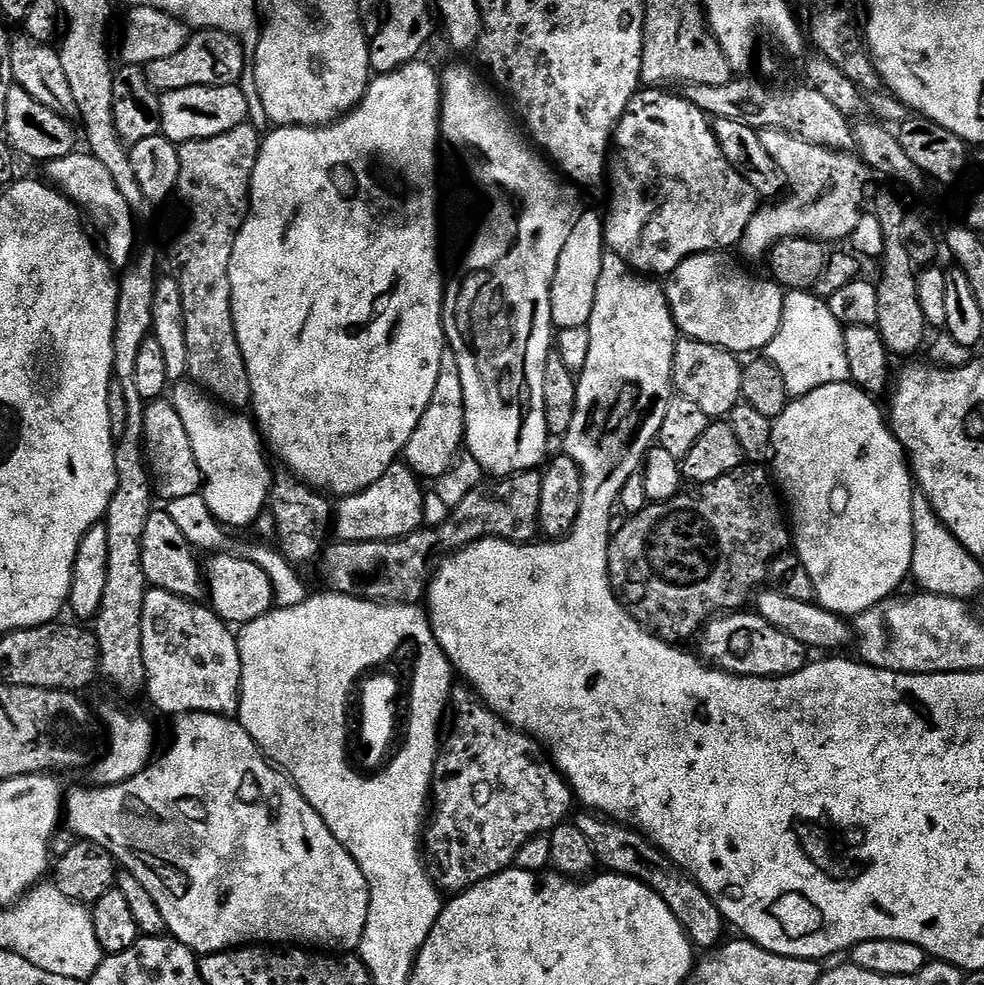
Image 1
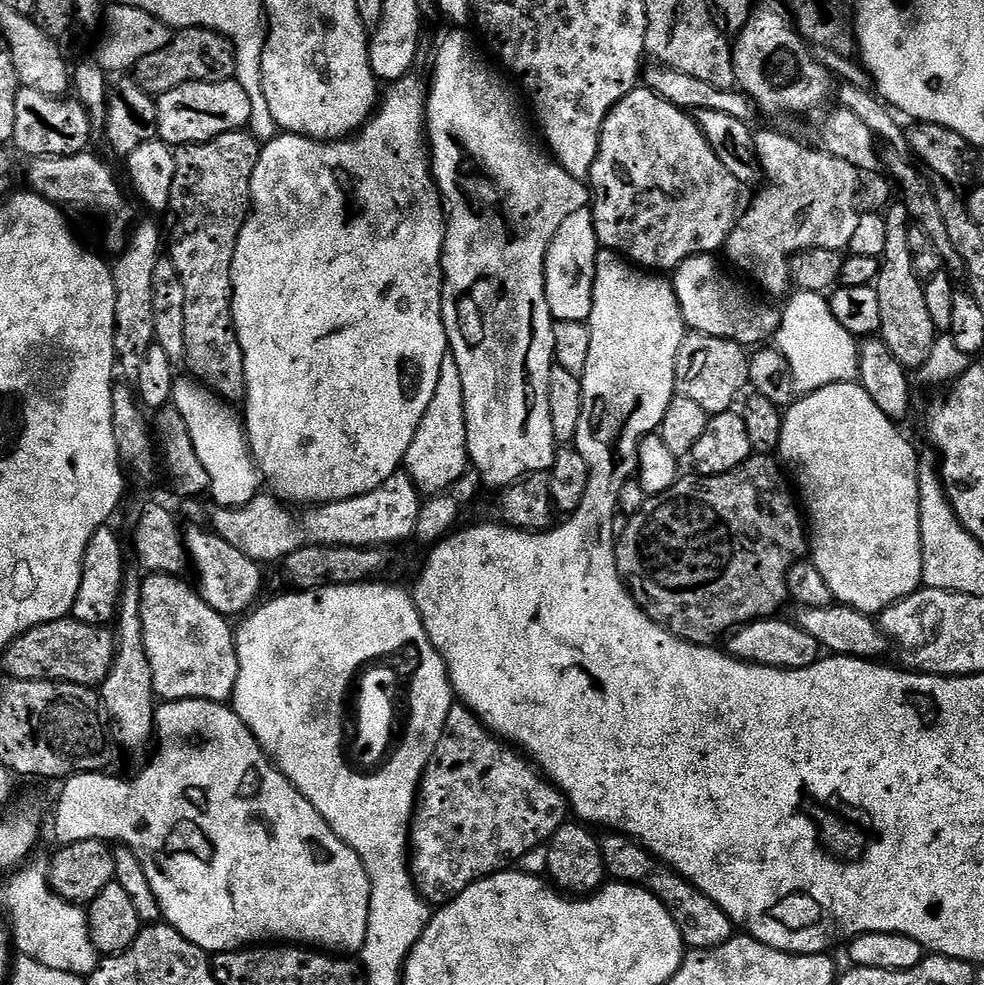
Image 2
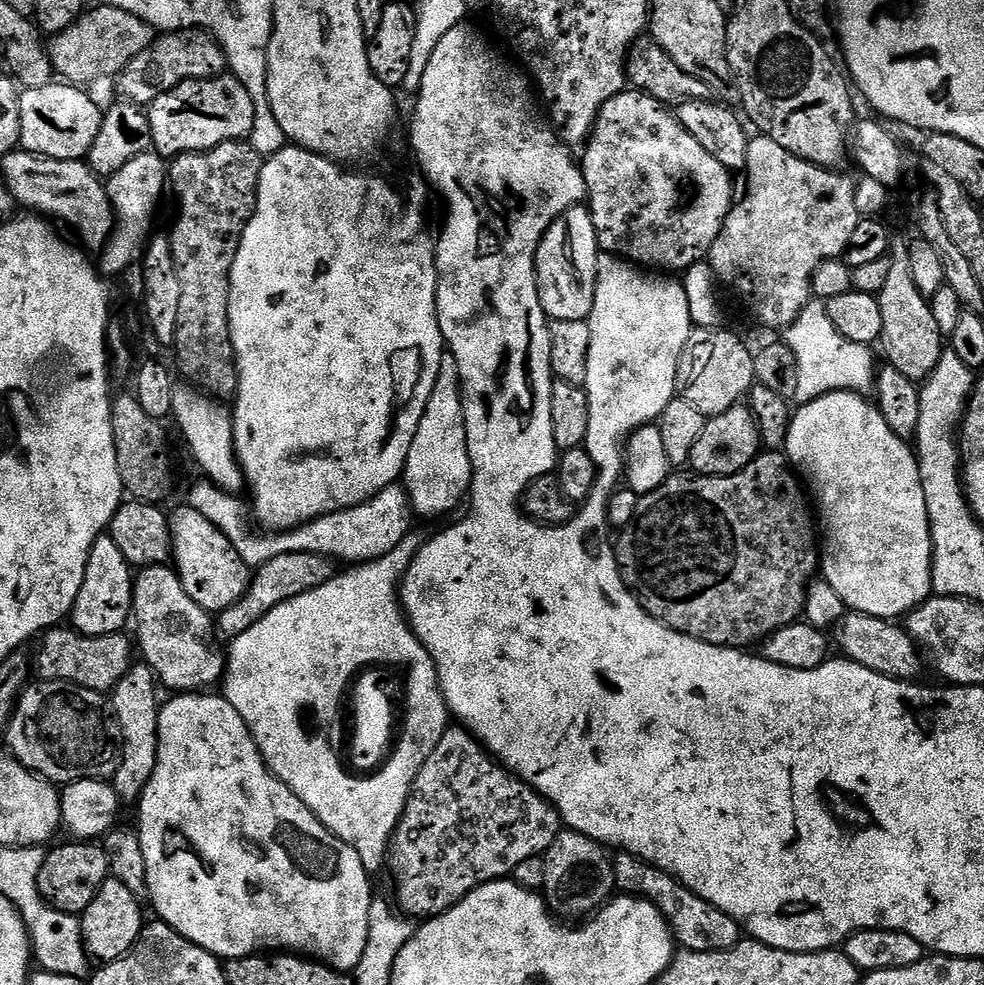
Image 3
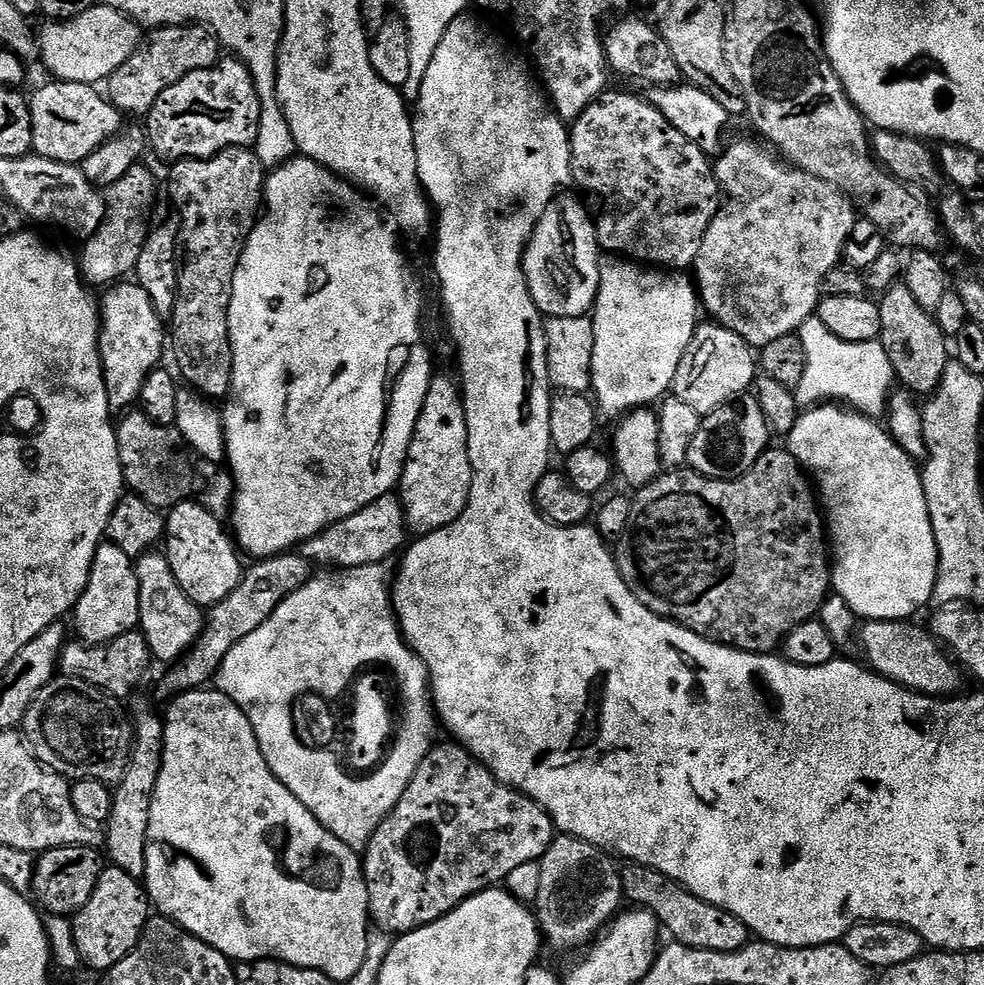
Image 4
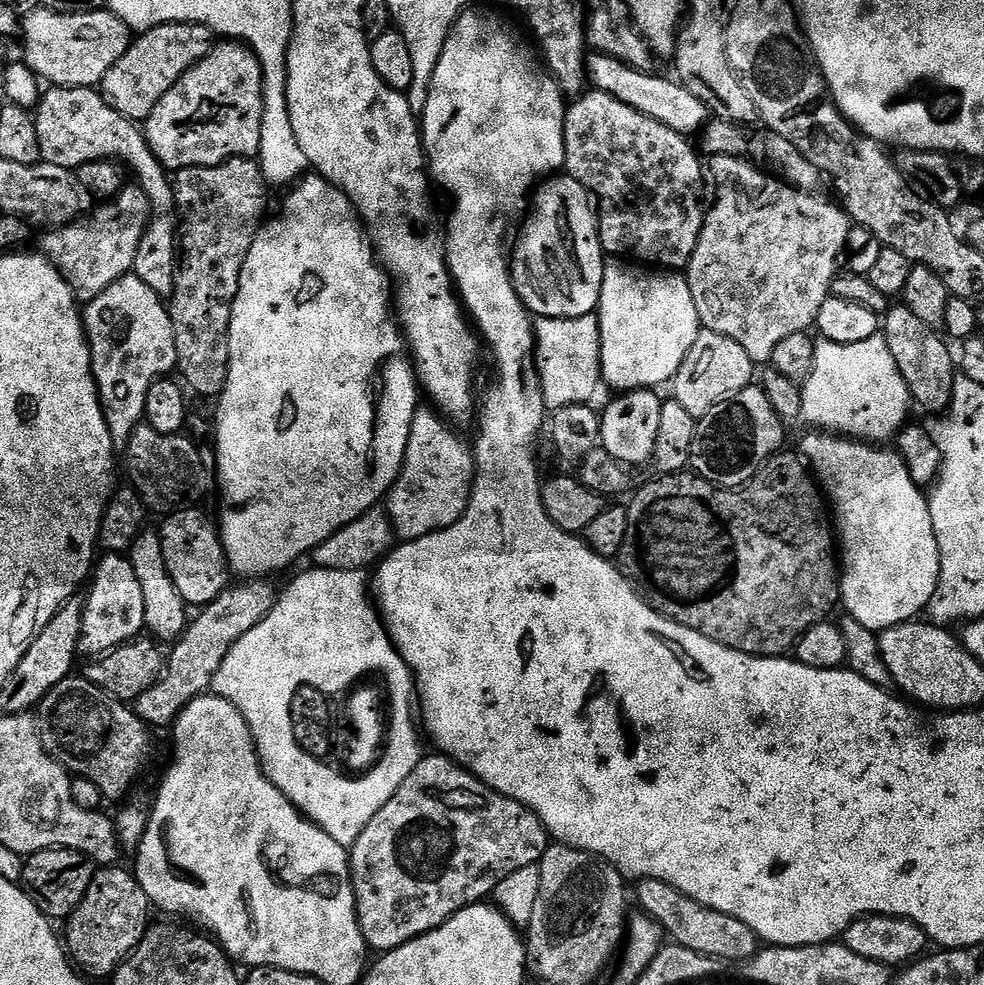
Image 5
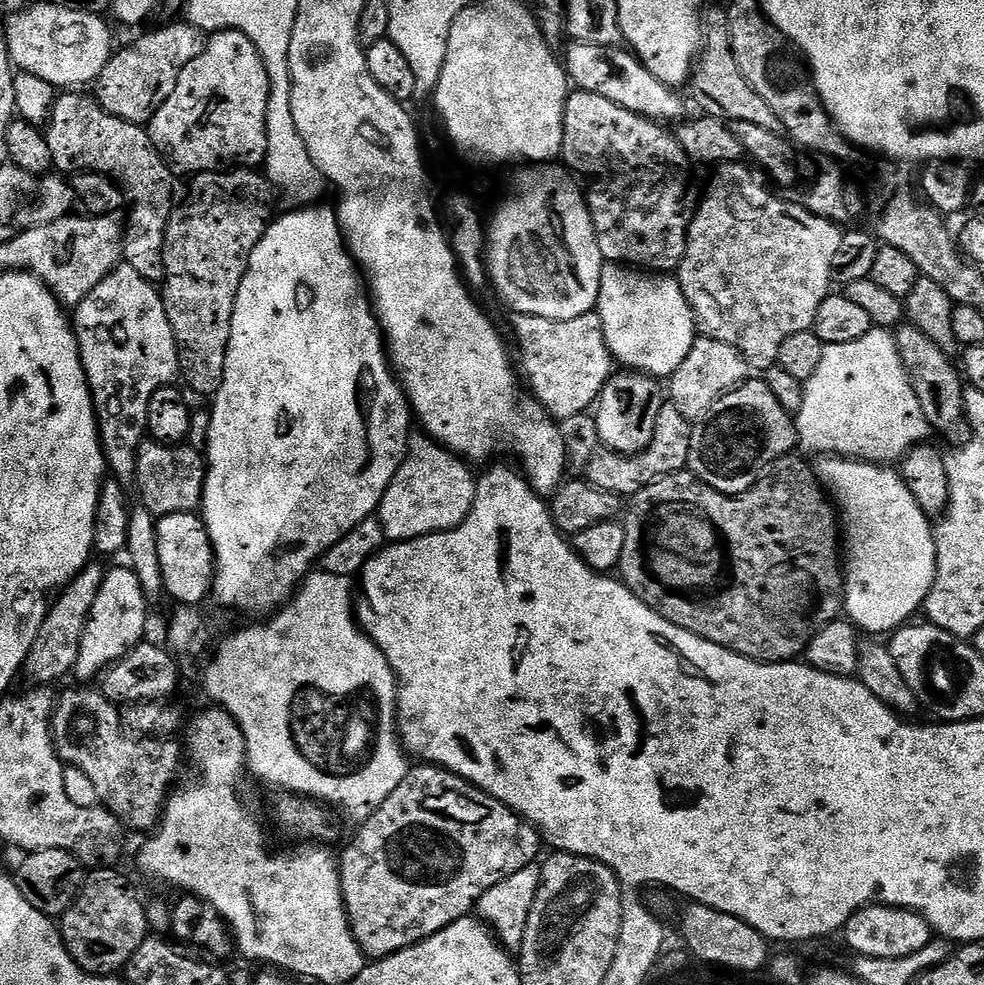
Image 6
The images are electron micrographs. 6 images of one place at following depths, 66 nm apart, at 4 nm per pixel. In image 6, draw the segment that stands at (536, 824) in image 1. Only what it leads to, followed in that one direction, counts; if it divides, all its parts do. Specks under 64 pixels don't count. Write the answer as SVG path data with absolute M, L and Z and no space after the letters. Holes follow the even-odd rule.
M421 763L416 767L408 771L406 778L402 778L402 782L398 782L398 790L394 790L394 794L390 794L390 798L386 798L386 802L382 802L382 806L378 806L375 812L357 827L360 829L357 830L356 837L349 842L344 857L341 855L338 860L344 908L348 912L348 921L352 927L354 938L361 950L364 951L365 957L368 958L393 956L395 952L406 950L410 946L438 934L443 928L458 922L463 916L469 915L479 905L482 894L486 894L486 890L490 890L490 886L498 886L498 882L502 882L502 878L510 878L510 874L518 874L518 870L522 870L528 864L537 863L536 855L540 852L540 844L542 845L540 832L529 820L525 820L517 812L510 810L502 802L498 802L490 794L483 792L478 786L474 786L463 780L458 774L448 772L445 768L438 768L434 764Z

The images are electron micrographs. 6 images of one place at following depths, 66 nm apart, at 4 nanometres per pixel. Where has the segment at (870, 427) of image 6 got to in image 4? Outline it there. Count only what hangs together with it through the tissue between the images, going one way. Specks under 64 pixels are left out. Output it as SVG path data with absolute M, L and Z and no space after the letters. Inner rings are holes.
M815 315L809 318L799 333L806 354L806 370L802 382L794 389L796 403L807 410L825 402L839 402L861 416L880 418L885 415L890 404L890 393L894 388L894 373L890 358L879 339L870 342L842 342L834 338L826 326Z

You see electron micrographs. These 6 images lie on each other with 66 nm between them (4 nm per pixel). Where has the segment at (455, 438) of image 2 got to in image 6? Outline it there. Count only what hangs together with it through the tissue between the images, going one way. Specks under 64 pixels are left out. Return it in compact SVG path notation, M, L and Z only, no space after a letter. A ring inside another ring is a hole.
M416 430L408 437L408 455L390 482L378 509L378 519L389 541L413 540L435 532L449 532L470 514L477 477L461 457L443 448L431 436Z

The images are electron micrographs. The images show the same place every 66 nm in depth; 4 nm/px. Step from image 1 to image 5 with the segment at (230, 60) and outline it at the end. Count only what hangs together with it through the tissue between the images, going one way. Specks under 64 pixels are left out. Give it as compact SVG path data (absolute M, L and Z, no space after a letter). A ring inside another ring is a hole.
M163 24L139 33L131 46L106 70L106 78L98 85L98 91L104 101L118 114L130 121L143 122L162 102L162 98L193 68L214 46L214 33L201 24Z

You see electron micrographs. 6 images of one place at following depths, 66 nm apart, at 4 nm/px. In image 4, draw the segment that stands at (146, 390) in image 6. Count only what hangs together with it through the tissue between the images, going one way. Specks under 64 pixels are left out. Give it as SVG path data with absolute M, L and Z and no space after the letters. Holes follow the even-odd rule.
M117 282L107 289L108 292L98 304L100 314L100 361L106 382L106 398L108 407L113 413L124 414L139 401L142 382L154 371L161 367L166 352L166 324L154 310L154 302L150 302L150 294L142 290L135 282Z

